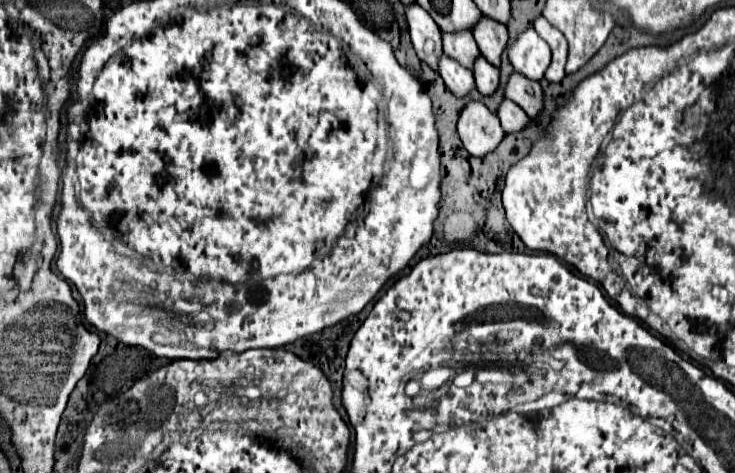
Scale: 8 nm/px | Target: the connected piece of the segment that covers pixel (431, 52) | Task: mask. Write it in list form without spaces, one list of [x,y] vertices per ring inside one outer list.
[[[412,2],[412,6],[406,6],[406,18],[408,18],[412,44],[418,58],[426,62],[432,70],[436,70],[436,62],[442,52],[440,28],[432,20],[432,16],[424,8],[420,8],[418,2]]]

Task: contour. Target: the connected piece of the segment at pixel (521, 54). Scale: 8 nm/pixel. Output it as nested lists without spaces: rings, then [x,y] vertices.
[[[528,26],[508,46],[508,58],[516,72],[530,80],[540,80],[550,64],[550,46]]]

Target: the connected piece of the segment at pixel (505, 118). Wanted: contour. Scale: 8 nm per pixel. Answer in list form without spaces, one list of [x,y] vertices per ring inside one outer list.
[[[506,98],[500,102],[496,116],[500,118],[502,128],[504,128],[506,134],[510,134],[510,132],[520,132],[520,130],[528,124],[526,112],[524,112],[520,106],[516,106],[512,100],[506,100]]]

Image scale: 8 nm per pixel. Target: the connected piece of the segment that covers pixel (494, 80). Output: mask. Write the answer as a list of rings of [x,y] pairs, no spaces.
[[[480,56],[480,58],[476,58],[472,72],[474,72],[476,88],[480,94],[488,96],[496,90],[496,86],[498,86],[498,68],[496,66],[492,66],[488,60],[484,60]]]

